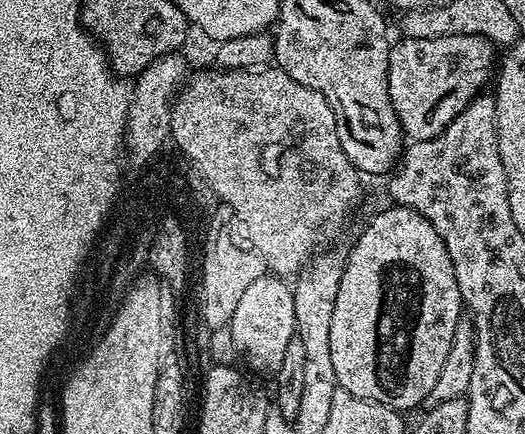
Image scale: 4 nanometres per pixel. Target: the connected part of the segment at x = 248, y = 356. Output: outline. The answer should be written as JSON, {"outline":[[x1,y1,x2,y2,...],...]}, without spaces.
{"outline":[[263,274,244,290,240,303,230,319,229,328,235,339,239,357,254,370,276,374,282,362,288,342,296,334,295,300,291,285,281,277]]}

